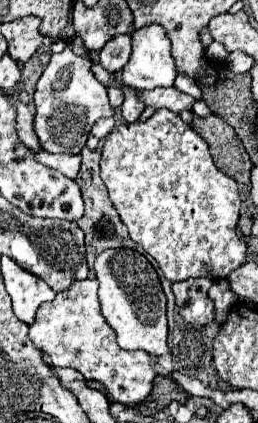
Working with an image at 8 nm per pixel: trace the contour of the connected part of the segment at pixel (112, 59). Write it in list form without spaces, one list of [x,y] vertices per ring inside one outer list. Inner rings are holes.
[[[118,35],[114,41],[106,43],[100,51],[100,65],[108,73],[116,73],[130,59],[130,35]]]

